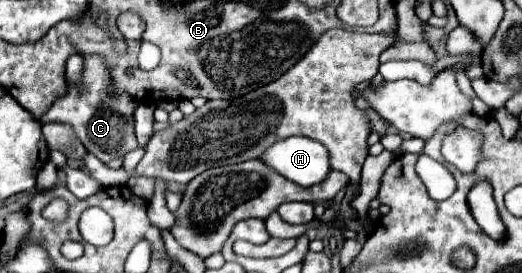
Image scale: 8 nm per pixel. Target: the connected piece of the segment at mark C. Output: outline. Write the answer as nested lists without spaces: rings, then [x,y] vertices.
[[[84,55],[84,87],[86,93],[78,91],[72,83],[68,83],[68,93],[62,99],[56,99],[40,121],[72,125],[86,151],[94,153],[102,163],[108,163],[116,157],[124,157],[128,151],[136,149],[138,141],[134,135],[134,109],[138,103],[128,95],[108,93],[106,87],[110,87],[110,75],[98,55]]]

